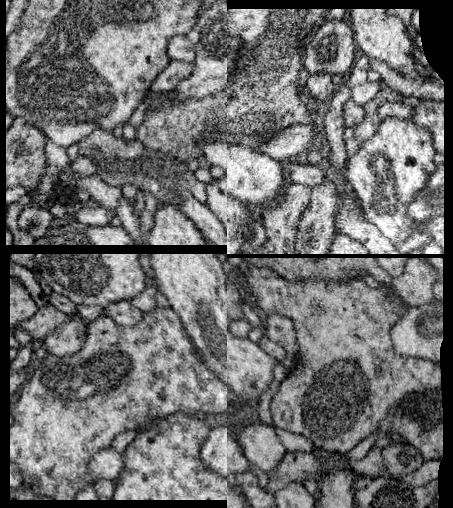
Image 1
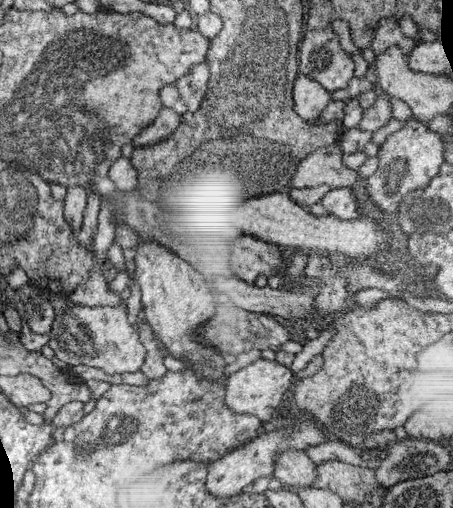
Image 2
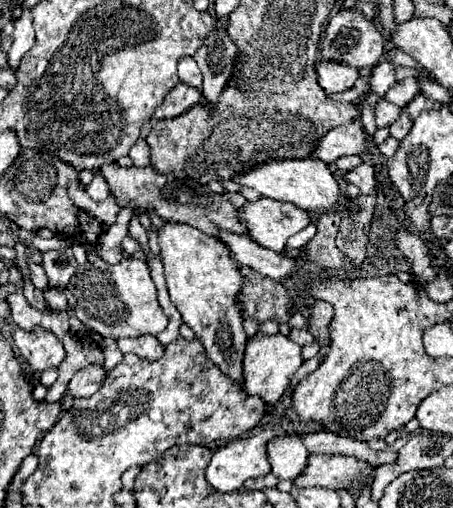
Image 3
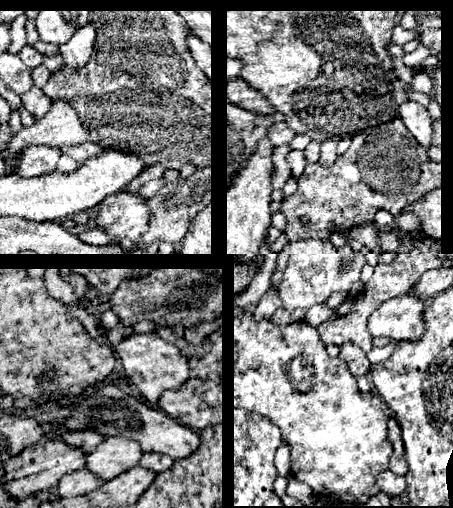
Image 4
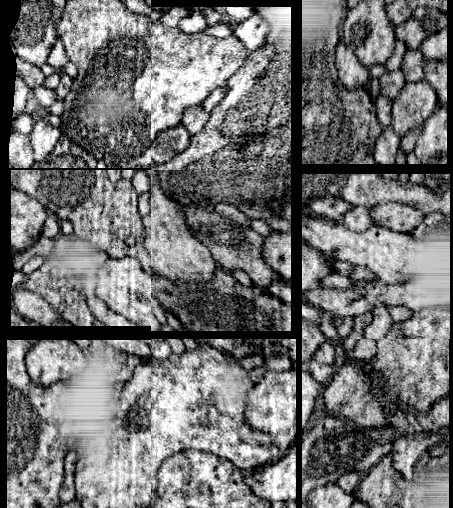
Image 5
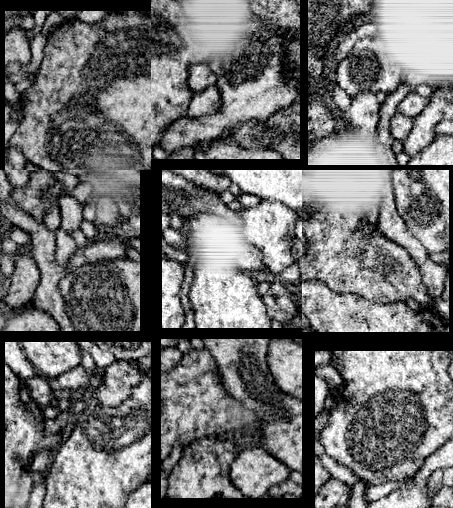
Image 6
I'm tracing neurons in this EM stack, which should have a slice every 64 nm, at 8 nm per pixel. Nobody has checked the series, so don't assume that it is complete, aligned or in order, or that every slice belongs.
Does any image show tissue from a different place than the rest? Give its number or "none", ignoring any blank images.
none

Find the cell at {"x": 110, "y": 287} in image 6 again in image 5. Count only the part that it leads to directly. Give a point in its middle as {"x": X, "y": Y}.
{"x": 124, "y": 285}

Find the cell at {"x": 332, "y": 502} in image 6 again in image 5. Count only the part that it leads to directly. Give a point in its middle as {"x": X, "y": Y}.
{"x": 406, "y": 505}

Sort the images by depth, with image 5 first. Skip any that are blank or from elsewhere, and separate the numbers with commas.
5, 4, 2, 3, 1, 6

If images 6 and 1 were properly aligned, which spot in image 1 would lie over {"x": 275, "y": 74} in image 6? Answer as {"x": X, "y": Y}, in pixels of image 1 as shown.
{"x": 245, "y": 68}

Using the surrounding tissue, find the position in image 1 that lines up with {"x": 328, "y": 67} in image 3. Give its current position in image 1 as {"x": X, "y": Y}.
{"x": 313, "y": 67}

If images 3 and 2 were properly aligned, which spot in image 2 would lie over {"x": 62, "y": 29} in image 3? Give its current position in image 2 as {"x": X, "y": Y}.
{"x": 31, "y": 54}

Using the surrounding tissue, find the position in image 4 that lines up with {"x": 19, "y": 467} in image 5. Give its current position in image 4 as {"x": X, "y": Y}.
{"x": 447, "y": 434}

